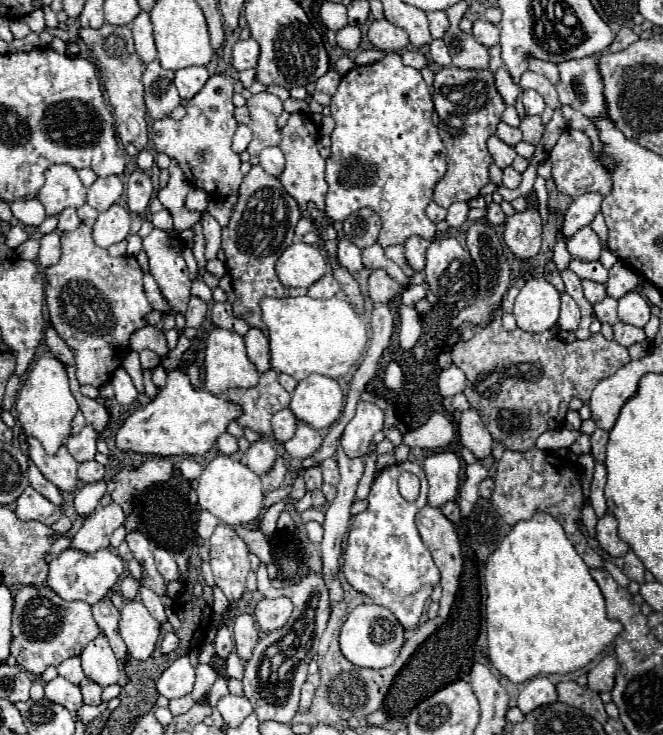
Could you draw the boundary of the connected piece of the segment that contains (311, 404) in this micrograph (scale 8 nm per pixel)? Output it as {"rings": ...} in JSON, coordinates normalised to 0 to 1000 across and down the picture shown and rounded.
{"rings":[[[471,509],[459,514],[440,533],[437,558],[465,580],[486,585],[510,574],[519,555],[519,533],[510,517]]]}

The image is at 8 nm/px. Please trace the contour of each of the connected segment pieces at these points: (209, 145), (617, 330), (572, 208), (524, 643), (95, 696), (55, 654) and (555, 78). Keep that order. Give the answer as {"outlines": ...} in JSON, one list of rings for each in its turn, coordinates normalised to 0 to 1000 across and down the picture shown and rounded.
{"outlines":[[[[323,101],[314,114],[281,141],[281,158],[275,163],[247,161],[229,169],[229,193],[235,207],[247,207],[268,220],[281,245],[293,256],[305,256],[317,269],[341,269],[359,261],[368,242],[362,234],[362,212],[350,207],[350,185],[359,174],[353,161],[353,120],[347,106]]],[[[932,438],[923,446],[926,446],[926,463],[938,471],[950,471],[950,468],[974,463],[971,446],[962,446],[962,444],[953,444],[953,441],[944,441],[944,438]]],[[[875,264],[851,288],[845,318],[854,327],[860,327],[863,318],[887,307],[896,299],[896,294],[905,288],[905,275],[908,275],[905,264]]],[[[808,697],[808,702],[802,702],[802,707],[793,710],[781,710],[766,729],[754,737],[754,743],[748,746],[745,754],[739,754],[736,765],[733,765],[733,803],[736,803],[736,822],[733,822],[733,854],[736,854],[736,890],[742,903],[775,931],[787,931],[796,928],[805,920],[814,917],[857,917],[866,914],[872,909],[881,909],[887,901],[893,901],[935,860],[938,860],[938,849],[926,846],[917,841],[914,835],[914,824],[911,824],[911,811],[899,795],[899,789],[890,784],[890,773],[881,767],[881,762],[872,756],[872,751],[866,748],[863,737],[857,735],[851,718],[845,716],[845,710],[839,705],[833,705],[824,697]]],[[[127,928],[121,936],[124,936],[127,958],[151,958],[154,955],[154,936],[148,931]]],[[[33,797],[21,811],[15,890],[48,917],[63,917],[75,903],[90,906],[97,898],[121,893],[130,876],[148,863],[151,854],[139,841],[136,822],[130,819],[100,819],[72,797]]],[[[799,79],[799,95],[808,98],[808,101],[824,103],[833,114],[842,114],[842,112],[845,112],[842,90],[833,87],[833,84],[817,84],[817,82],[808,82],[808,79]]]]}

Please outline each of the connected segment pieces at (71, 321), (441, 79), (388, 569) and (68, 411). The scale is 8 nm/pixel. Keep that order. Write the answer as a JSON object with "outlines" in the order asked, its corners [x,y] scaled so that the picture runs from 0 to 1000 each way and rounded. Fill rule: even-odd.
{"outlines":[[[[121,305],[109,316],[90,318],[94,351],[87,359],[69,365],[69,414],[75,422],[75,438],[87,457],[109,473],[115,490],[115,514],[121,522],[157,525],[175,501],[187,493],[187,484],[196,479],[193,460],[202,449],[220,444],[220,427],[229,424],[226,411],[220,408],[214,392],[214,365],[202,348],[169,351],[163,340],[148,337],[139,329],[139,313],[130,305]]],[[[673,90],[658,101],[652,131],[664,158],[661,180],[676,204],[676,234],[658,250],[655,275],[676,283],[685,275],[712,272],[739,248],[736,226],[742,223],[742,212],[733,201],[733,190],[748,180],[763,141],[748,125],[745,101],[739,95],[697,95],[688,90]]],[[[615,626],[609,631],[579,637],[561,659],[555,691],[531,702],[525,743],[519,748],[519,784],[531,795],[531,800],[594,833],[612,857],[630,852],[643,816],[649,814],[652,800],[664,792],[664,778],[652,762],[649,748],[640,743],[624,710],[627,697],[643,688],[643,672],[646,659],[630,629]],[[606,642],[621,642],[633,650],[633,675],[624,683],[609,680],[600,669],[600,648]]],[[[66,479],[48,498],[39,520],[30,528],[24,561],[33,585],[42,593],[51,593],[75,620],[84,618],[97,599],[109,590],[109,569],[118,561],[118,550],[106,533],[97,495],[87,487],[81,487],[78,479]]]]}

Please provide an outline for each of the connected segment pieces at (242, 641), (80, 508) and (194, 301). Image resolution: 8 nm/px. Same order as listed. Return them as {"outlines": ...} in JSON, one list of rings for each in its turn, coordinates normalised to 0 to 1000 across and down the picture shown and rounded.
{"outlines":[[[[362,835],[353,844],[353,871],[356,871],[356,890],[365,898],[374,898],[380,893],[383,879],[392,871],[392,860],[377,835]]],[[[157,653],[142,656],[142,659],[130,659],[127,664],[115,667],[115,672],[112,672],[115,697],[124,702],[133,702],[136,697],[145,694],[145,688],[157,672],[160,672],[160,656]]],[[[290,403],[290,405],[287,405],[287,414],[284,414],[284,422],[281,422],[281,427],[278,427],[278,430],[281,430],[281,441],[299,446],[299,444],[305,441],[311,424],[314,424],[314,414],[311,414],[305,405]]]]}

